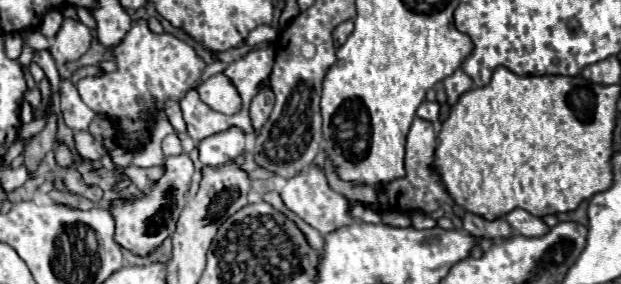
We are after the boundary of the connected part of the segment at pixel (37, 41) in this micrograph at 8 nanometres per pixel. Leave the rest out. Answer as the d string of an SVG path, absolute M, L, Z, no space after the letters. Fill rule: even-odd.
M34 29L34 33L30 33L30 37L24 41L24 49L22 49L22 55L20 55L20 63L28 67L32 53L34 53L36 49L48 49L48 47L50 47L48 39L46 39L38 29Z

